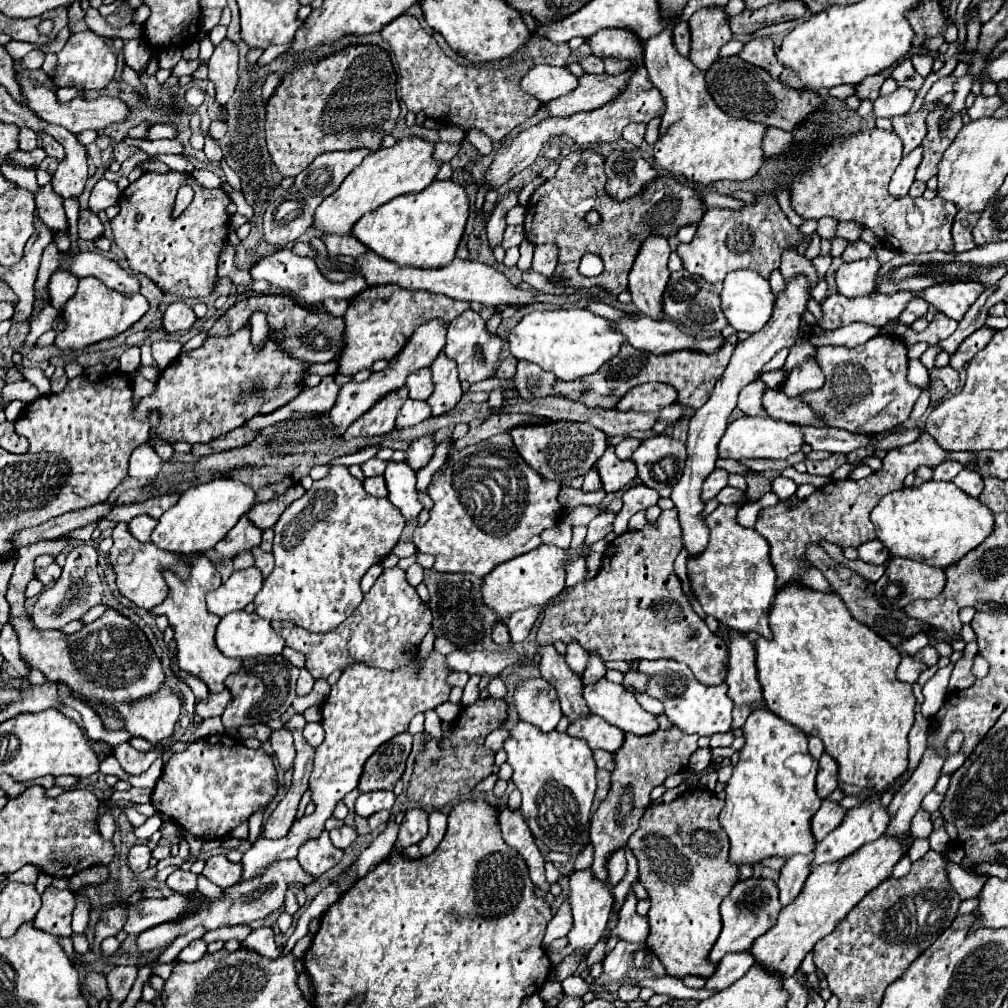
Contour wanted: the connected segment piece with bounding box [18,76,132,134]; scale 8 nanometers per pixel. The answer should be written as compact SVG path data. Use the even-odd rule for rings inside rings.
M18 76L18 82L20 82L20 86L22 86L22 94L24 94L24 98L28 100L30 110L32 110L36 116L40 116L42 120L46 120L46 122L50 122L50 124L64 126L66 130L70 130L70 132L74 132L74 134L78 134L78 132L82 132L82 130L88 130L88 128L90 128L90 130L104 130L104 128L108 128L108 126L112 126L112 124L122 124L122 122L130 120L130 116L132 116L132 110L128 108L128 104L124 104L124 102L118 100L118 98L106 98L106 96L98 96L98 98L94 98L94 100L74 98L74 100L70 100L70 102L60 104L60 102L56 100L56 94L54 94L52 90L48 90L46 86L42 86L42 84L38 84L38 82L30 80L30 78L20 78L20 76Z

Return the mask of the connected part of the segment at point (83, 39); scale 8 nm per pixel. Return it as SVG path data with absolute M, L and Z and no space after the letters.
M86 30L80 34L72 34L66 42L64 50L58 52L58 68L52 76L56 86L74 86L85 90L100 90L105 88L114 77L116 56L108 48L108 44L94 32Z

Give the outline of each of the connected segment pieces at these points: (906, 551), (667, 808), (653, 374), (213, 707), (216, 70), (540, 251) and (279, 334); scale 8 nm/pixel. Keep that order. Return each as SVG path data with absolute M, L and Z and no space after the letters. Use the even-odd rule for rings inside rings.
M928 480L918 488L912 486L886 494L872 510L872 524L876 538L892 556L946 568L986 540L994 526L994 514L952 482Z
M694 788L686 790L670 804L658 804L646 810L638 830L630 836L628 848L634 852L638 860L638 880L646 888L650 898L648 922L650 934L646 938L646 946L662 960L668 976L684 978L686 974L696 974L708 978L716 970L716 964L710 964L708 952L720 936L720 902L732 890L738 880L738 868L728 862L728 838L722 826L718 824L718 814L724 802L710 790Z
M726 342L722 346L722 350L718 350L718 354L694 354L694 350L676 350L670 354L650 354L646 350L636 350L630 344L622 344L620 354L610 358L610 362L606 362L598 372L594 372L586 378L572 380L572 382L558 380L558 386L554 386L554 388L564 398L568 396L576 402L582 402L584 406L610 410L610 408L616 408L618 400L626 392L630 392L634 386L646 384L646 382L664 382L678 390L678 402L684 402L692 408L702 408L708 402L708 398L714 390L714 384L726 370L732 350L734 350L734 344Z
M222 690L218 694L210 694L206 700L196 704L196 714L202 718L212 718L212 716L222 716L222 710L230 704L230 690Z
M224 38L216 48L208 62L208 80L216 84L216 100L220 106L228 102L228 98L234 94L238 76L238 46Z
M542 244L534 248L534 262L532 270L544 274L546 278L554 274L556 270L556 258L558 258L558 248L556 244Z
M262 294L262 296L248 296L240 302L236 302L232 308L226 310L224 316L220 316L216 320L216 324L212 326L212 330L208 332L208 336L230 336L236 330L240 330L242 326L250 324L250 316L254 312L264 312L266 320L268 320L268 336L272 336L278 342L278 348L298 360L304 362L330 362L338 356L338 352L342 350L342 330L344 330L344 322L342 318L332 318L328 316L324 310L312 312L302 308L300 304L296 304L290 296L276 296L276 294Z

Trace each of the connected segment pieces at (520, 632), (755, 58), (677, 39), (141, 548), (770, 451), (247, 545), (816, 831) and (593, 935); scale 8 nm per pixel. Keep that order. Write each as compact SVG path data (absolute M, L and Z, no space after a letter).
M518 610L516 614L512 614L508 620L506 620L506 626L508 626L508 632L512 636L514 642L520 642L528 636L530 628L534 626L534 620L536 620L536 612L534 610Z
M764 36L764 38L754 38L754 40L746 42L744 48L742 48L742 52L738 56L742 60L758 66L758 68L764 68L766 72L772 74L772 78L778 78L784 66L776 60L774 52L776 52L774 42Z
M680 20L674 26L674 44L676 44L676 48L678 48L678 52L682 56L688 56L688 52L690 52L690 28L688 28L688 22Z
M124 522L116 524L112 538L114 538L114 546L110 548L108 556L110 556L110 564L116 572L116 584L118 584L120 592L128 600L132 600L136 606L152 610L154 606L158 606L166 598L166 594L168 594L168 588L164 582L166 570L178 574L178 578L190 578L190 562L186 562L186 556L164 552L164 550L156 548L152 542L148 542L148 544L138 542L128 532L128 526Z
M742 416L728 424L720 444L718 444L718 456L720 458L734 458L734 460L746 460L746 458L788 458L790 454L798 452L802 446L802 432L788 422L774 420L774 418L752 418Z
M244 514L238 520L238 524L226 534L226 538L214 546L214 550L226 558L232 558L242 550L250 550L252 546L258 546L260 540L262 540L262 530L256 528Z
M824 798L822 806L818 808L818 812L812 818L812 834L814 834L814 838L818 842L824 840L832 830L836 830L842 824L844 816L846 816L846 810L838 802L832 802L830 798Z
M590 868L586 870L578 870L578 872L572 872L570 876L570 906L572 906L572 916L574 916L574 928L570 930L568 934L568 948L562 952L562 954L554 954L550 956L552 960L552 966L556 966L564 956L572 954L574 950L592 950L596 946L596 942L602 938L606 926L608 926L608 918L610 918L610 910L612 910L612 894L608 890L608 884L594 878L594 874L590 874Z

